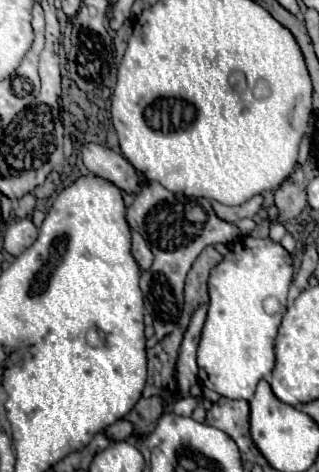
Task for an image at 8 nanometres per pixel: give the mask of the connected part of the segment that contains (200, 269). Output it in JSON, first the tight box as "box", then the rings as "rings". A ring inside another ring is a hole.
{"box":[184,246,222,318],"rings":[[[206,246],[200,256],[196,258],[196,262],[192,264],[188,276],[186,276],[186,288],[184,288],[184,318],[188,318],[196,306],[206,304],[208,302],[208,288],[206,288],[206,280],[210,270],[214,268],[214,264],[218,264],[222,260],[222,254],[214,248],[214,246]]]}

